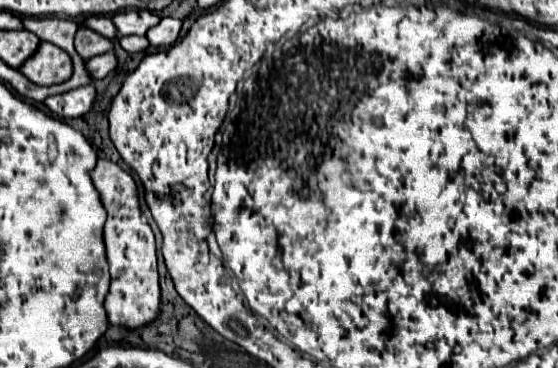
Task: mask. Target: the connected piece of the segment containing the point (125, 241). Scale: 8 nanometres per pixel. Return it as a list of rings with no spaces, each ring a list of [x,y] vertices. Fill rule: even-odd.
[[[99,160],[91,172],[93,184],[107,210],[105,248],[111,270],[111,288],[105,298],[105,310],[111,324],[137,328],[153,322],[159,314],[159,274],[157,274],[157,246],[151,226],[141,218],[135,180],[109,160]]]

